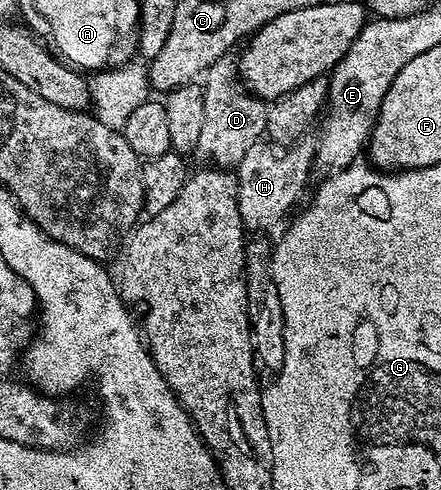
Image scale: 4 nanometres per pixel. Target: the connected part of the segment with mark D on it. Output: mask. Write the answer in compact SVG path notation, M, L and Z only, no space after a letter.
M224 56L216 60L201 78L205 121L201 123L197 154L219 168L238 166L241 156L245 156L245 152L249 152L249 148L267 133L268 103L248 91L239 77L238 65L229 59Z

